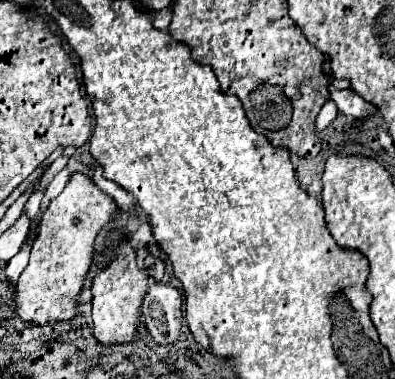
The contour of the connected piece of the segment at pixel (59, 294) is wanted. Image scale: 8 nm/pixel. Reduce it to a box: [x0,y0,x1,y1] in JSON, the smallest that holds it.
[16,174,116,324]

